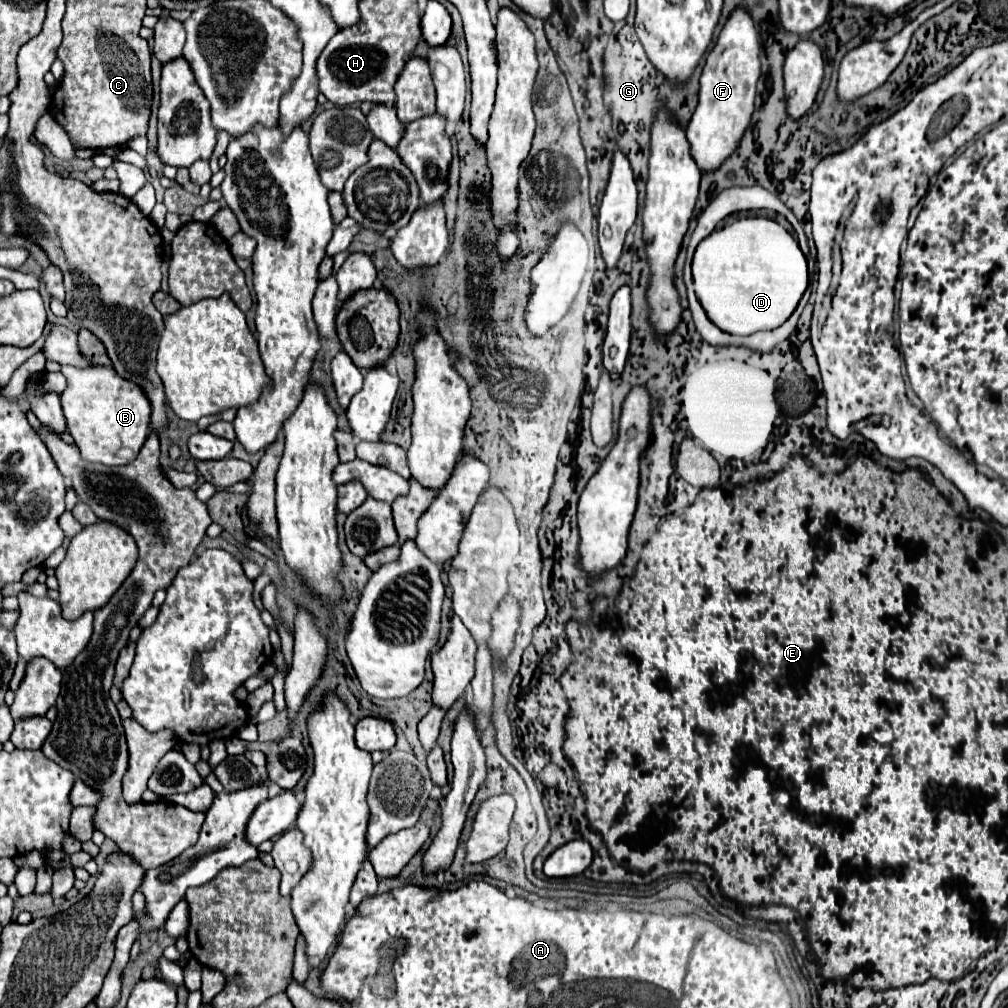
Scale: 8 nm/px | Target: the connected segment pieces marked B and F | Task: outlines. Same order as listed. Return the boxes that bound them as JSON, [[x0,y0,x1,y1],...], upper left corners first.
[[61,366,151,466],[687,10,761,174]]

